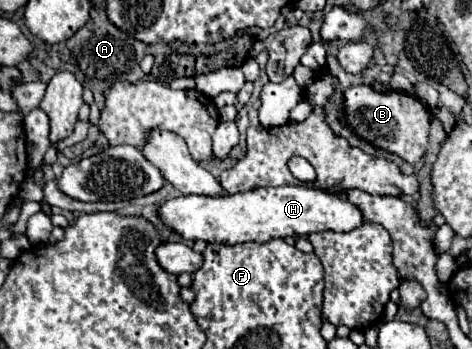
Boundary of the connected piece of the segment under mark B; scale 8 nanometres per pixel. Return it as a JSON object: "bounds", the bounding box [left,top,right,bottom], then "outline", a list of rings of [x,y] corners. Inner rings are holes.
{"bounds":[342,86,430,164],"outline":[[[350,86],[342,92],[342,104],[342,120],[354,134],[358,134],[358,138],[370,142],[374,148],[392,152],[410,164],[416,164],[424,156],[430,130],[430,110],[418,98],[396,90],[376,92],[372,86]]]}

